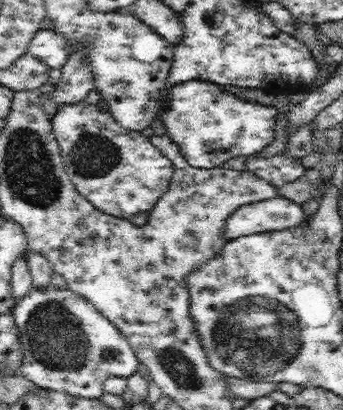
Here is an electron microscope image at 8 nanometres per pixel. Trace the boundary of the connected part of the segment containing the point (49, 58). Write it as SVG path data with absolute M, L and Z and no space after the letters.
M43 29L35 33L29 43L28 53L49 68L61 70L71 55L71 46L67 39L55 30Z

